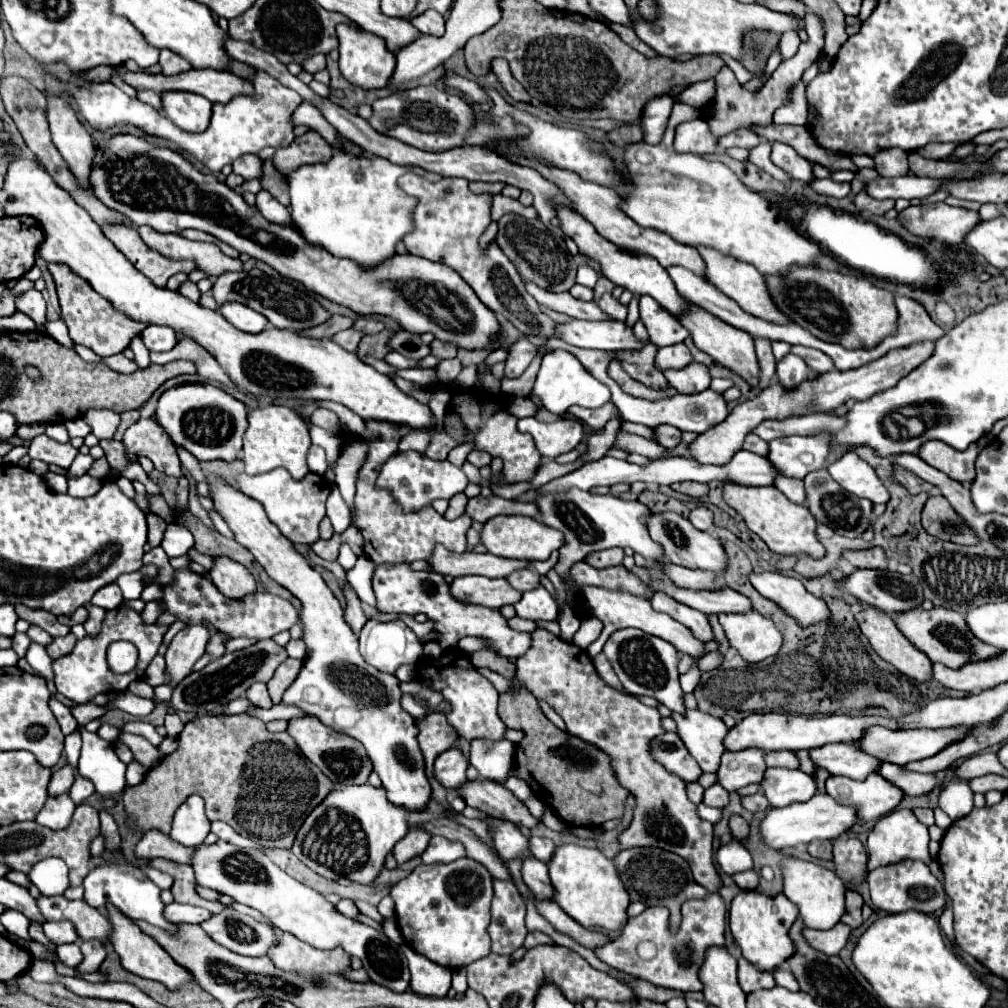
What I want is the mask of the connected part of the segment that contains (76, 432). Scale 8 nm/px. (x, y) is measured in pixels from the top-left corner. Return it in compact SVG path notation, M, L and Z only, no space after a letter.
M74 418L74 420L68 420L66 422L66 428L68 428L68 434L70 434L70 438L76 438L76 436L80 436L80 438L86 438L88 434L90 434L90 426L82 420L82 418Z

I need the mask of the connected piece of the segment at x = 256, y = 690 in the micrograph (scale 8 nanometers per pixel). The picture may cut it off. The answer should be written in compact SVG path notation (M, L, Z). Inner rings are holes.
M254 682L254 684L246 690L246 698L248 698L252 704L260 706L260 708L270 708L270 706L272 706L272 700L270 700L270 696L268 696L268 688L266 688L266 684L262 684L262 682Z

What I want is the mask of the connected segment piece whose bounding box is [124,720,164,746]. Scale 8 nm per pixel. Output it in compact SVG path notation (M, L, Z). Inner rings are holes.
M128 722L126 726L124 726L124 732L132 732L132 734L138 734L138 736L144 736L146 740L150 740L154 746L160 746L162 744L162 736L156 732L156 728L152 726L152 724L148 724L148 722Z

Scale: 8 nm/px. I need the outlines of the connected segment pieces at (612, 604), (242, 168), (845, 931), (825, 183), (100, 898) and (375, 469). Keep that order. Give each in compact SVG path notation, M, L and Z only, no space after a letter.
M584 586L582 588L582 600L588 608L588 612L596 618L600 618L604 622L604 630L600 634L600 638L596 642L592 642L588 646L588 654L590 658L594 658L596 654L602 652L602 646L606 644L606 640L610 638L612 632L616 630L622 630L622 628L638 628L646 634L652 634L652 636L658 636L666 642L670 642L678 652L682 654L690 654L690 656L696 656L704 650L704 644L700 640L696 640L688 628L684 628L680 622L676 622L674 618L670 618L668 614L660 614L660 612L654 612L652 606L650 606L650 600L646 598L640 598L640 596L634 596L634 594L628 594L628 592L622 592L622 590L608 590L608 588L600 588L600 586Z
M254 154L240 156L232 166L234 166L234 172L240 174L244 180L254 180L262 176L262 160Z
M840 922L838 926L830 928L830 930L810 930L810 928L806 928L804 938L808 940L808 944L812 948L832 956L832 954L838 954L844 948L844 944L850 938L850 932L852 932L852 928Z
M814 180L810 184L818 194L826 194L826 196L834 196L834 198L844 198L851 192L849 183L838 183L834 180Z
M126 864L96 866L84 878L84 888L86 888L84 900L94 908L114 904L130 920L144 920L144 922L148 922L152 926L162 928L164 932L168 932L172 936L178 932L178 926L164 918L164 902L160 900L160 888L148 876L144 876L144 872L140 868L136 868L136 866L126 866Z
M367 420L366 427L372 432L381 435L379 440L373 440L368 444L368 454L366 456L366 464L362 466L360 474L358 474L358 490L356 490L356 510L352 516L352 524L362 530L364 536L364 554L372 558L372 562L376 566L380 564L402 564L402 562L414 562L414 560L426 560L436 542L444 544L448 550L452 552L464 552L466 550L466 532L472 526L472 518L470 516L460 516L458 520L446 520L444 516L440 516L432 506L420 508L418 512L404 512L402 506L394 500L394 496L384 490L384 488L376 488L376 478L380 474L380 466L396 453L400 441L399 430L397 424L390 422Z

